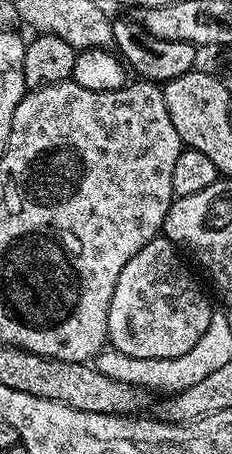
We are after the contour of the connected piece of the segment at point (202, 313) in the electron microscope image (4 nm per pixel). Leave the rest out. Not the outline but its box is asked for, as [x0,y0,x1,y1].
[107,237,213,359]

